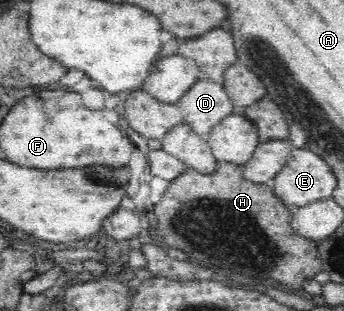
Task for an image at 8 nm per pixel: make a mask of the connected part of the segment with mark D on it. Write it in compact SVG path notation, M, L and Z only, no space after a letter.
M199 79L175 103L188 124L201 137L207 137L215 125L232 115L233 101L223 84Z

